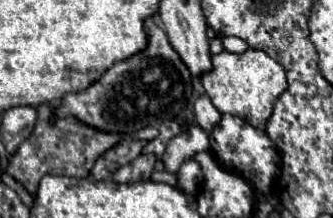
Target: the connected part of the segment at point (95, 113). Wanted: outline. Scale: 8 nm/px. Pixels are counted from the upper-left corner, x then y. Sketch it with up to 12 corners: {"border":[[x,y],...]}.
{"border":[[157,26],[97,86],[65,94],[75,116],[131,136],[185,110],[189,68]]}

